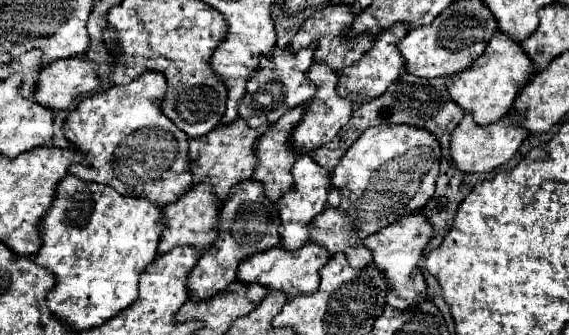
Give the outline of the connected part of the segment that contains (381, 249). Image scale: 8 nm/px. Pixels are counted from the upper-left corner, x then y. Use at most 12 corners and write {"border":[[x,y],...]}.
{"border":[[422,214],[370,234],[372,266],[384,272],[386,304],[426,300],[418,270],[432,226]]}

